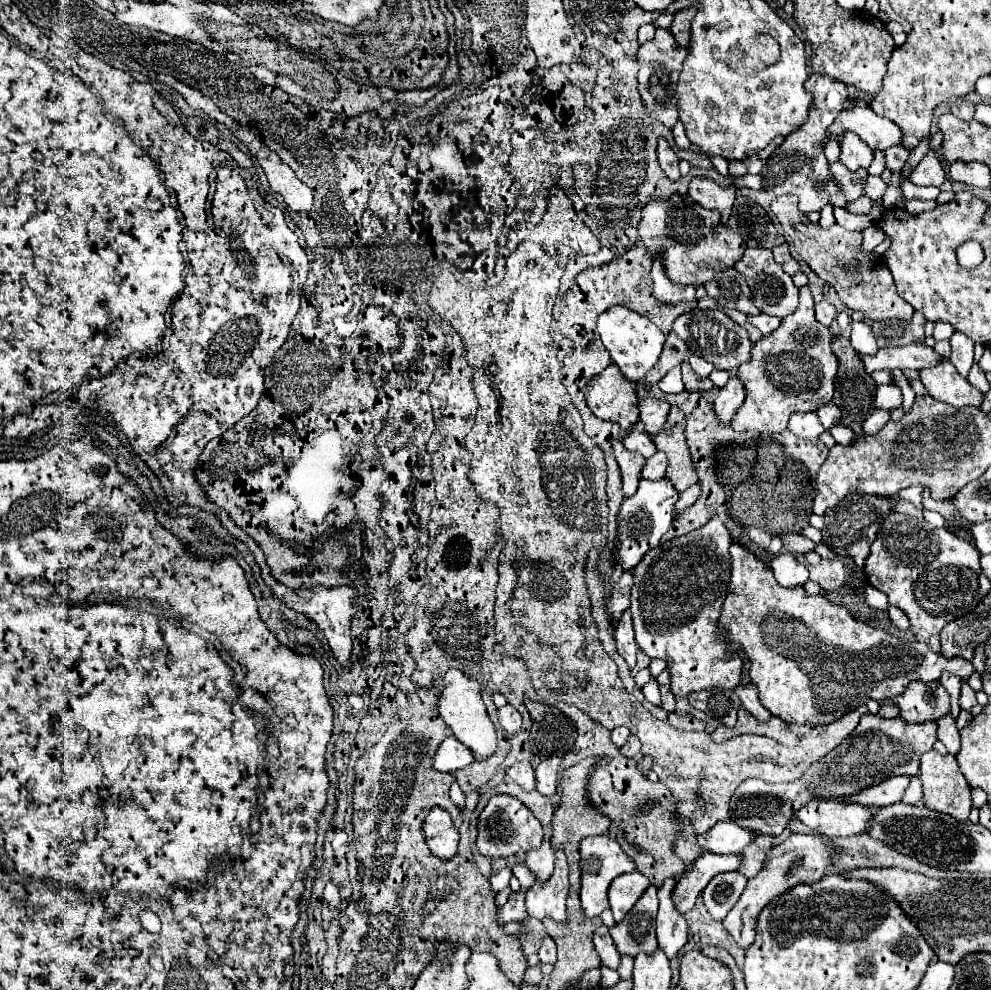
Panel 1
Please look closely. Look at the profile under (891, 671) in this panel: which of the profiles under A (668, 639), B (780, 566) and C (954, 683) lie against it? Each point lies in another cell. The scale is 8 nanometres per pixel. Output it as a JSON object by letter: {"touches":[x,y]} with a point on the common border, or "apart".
{"A":{"touches":[725,597]},"B":{"touches":[777,580]},"C":{"touches":[952,674]}}

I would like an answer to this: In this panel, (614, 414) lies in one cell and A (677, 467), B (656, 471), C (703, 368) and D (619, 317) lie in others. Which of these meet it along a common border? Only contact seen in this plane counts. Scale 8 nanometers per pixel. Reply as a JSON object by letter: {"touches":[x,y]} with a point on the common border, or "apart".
{"A":"apart","B":"apart","C":"apart","D":{"touches":[622,373]}}

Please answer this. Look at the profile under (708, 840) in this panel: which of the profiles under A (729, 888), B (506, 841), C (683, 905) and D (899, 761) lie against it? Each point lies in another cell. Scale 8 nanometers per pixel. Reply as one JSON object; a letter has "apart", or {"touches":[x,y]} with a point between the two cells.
{"A":"apart","B":"apart","C":{"touches":[720,853]},"D":{"touches":[741,826]}}

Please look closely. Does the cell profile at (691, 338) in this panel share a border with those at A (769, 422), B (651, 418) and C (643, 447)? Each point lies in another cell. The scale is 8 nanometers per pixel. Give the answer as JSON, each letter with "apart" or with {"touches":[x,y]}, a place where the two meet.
{"A":{"touches":[748,359]},"B":"apart","C":"apart"}

